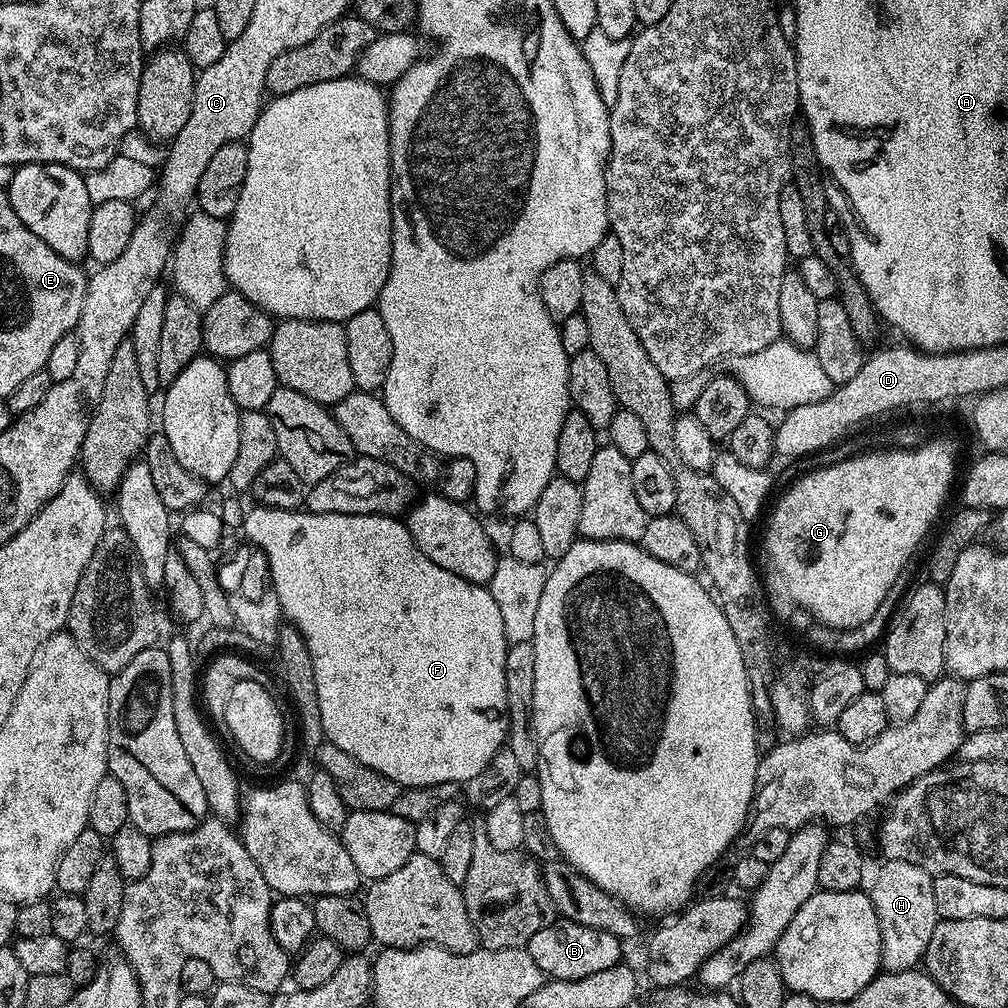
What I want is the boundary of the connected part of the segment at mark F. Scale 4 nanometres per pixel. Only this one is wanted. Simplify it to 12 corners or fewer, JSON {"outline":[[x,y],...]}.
{"outline":[[256,504],[324,739],[401,789],[508,738],[502,610],[395,516]]}

